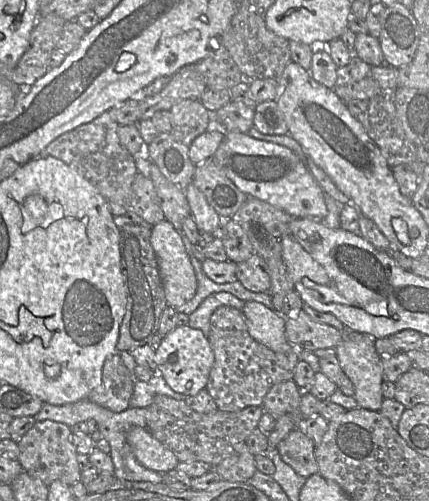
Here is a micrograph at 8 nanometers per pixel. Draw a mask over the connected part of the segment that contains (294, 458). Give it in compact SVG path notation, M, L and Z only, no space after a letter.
M300 429L292 430L277 446L281 459L305 478L319 472L313 441Z

